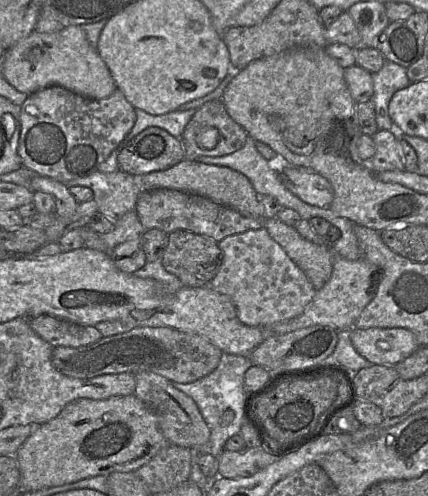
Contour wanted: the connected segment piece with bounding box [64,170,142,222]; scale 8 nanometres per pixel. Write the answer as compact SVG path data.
M121 170L112 173L96 171L64 184L68 188L73 186L90 188L94 193L93 199L98 205L98 211L113 222L135 210L137 199L142 193L139 178Z

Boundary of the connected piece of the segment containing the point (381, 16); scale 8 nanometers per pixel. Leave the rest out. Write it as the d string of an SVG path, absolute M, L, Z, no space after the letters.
M362 1L348 11L361 36L361 45L377 48L379 36L390 23L385 5L378 1Z

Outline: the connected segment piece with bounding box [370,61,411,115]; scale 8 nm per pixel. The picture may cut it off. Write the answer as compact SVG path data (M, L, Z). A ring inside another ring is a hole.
M386 61L383 67L372 74L374 94L372 100L376 114L389 111L389 103L392 96L399 90L408 87L411 82L408 79L406 68L391 61Z

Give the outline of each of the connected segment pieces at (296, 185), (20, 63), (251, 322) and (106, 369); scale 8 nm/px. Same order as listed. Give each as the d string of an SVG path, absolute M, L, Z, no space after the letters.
M281 163L279 177L294 195L307 204L329 208L333 201L334 191L330 182L312 170Z
M78 25L65 26L54 33L33 30L5 53L3 75L18 91L30 95L51 85L59 85L89 99L109 97L117 89L115 81L86 34Z
M265 227L257 230L249 230L243 233L227 236L220 242L218 242L218 245L223 253L222 264L216 276L209 283L209 287L231 298L233 304L235 305L237 316L243 324L252 327L268 327L275 323L295 318L303 313L307 305L315 296L316 290L311 282L308 280L305 273L290 259L282 246L269 235Z
M135 327L81 347L54 347L51 362L61 374L89 379L104 374L153 372L171 382L191 383L212 373L223 351L203 336L171 327Z

